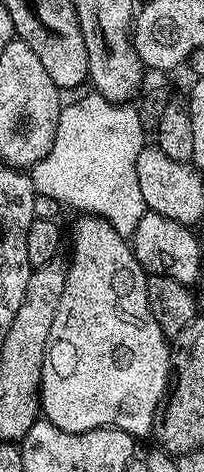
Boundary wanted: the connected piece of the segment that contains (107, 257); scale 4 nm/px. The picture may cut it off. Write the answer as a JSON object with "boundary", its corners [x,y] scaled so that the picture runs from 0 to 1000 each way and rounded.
{"boundary":[[[417,451],[397,460],[358,481],[358,542],[328,549],[289,663],[270,663],[240,699],[191,871],[338,917],[578,905],[657,926],[725,924],[770,862],[819,835],[838,727],[740,663],[721,638],[721,576],[681,561],[637,508],[480,453]]]}

